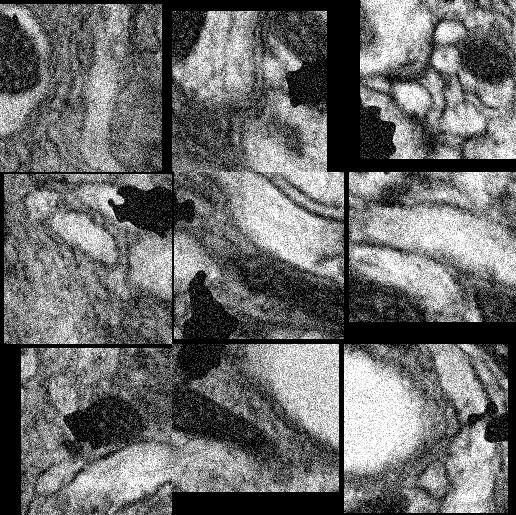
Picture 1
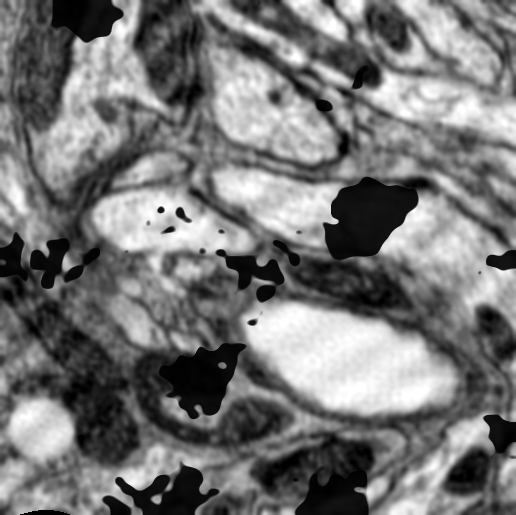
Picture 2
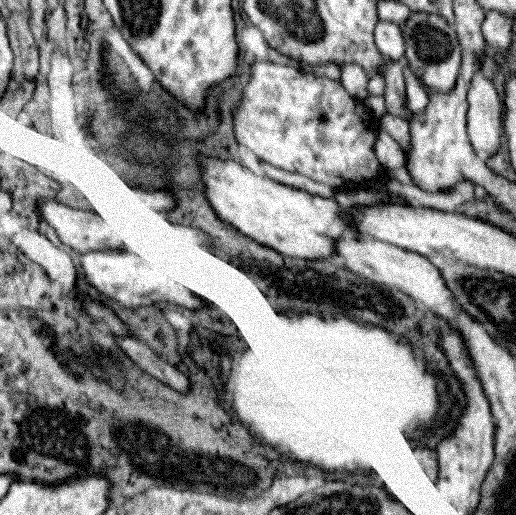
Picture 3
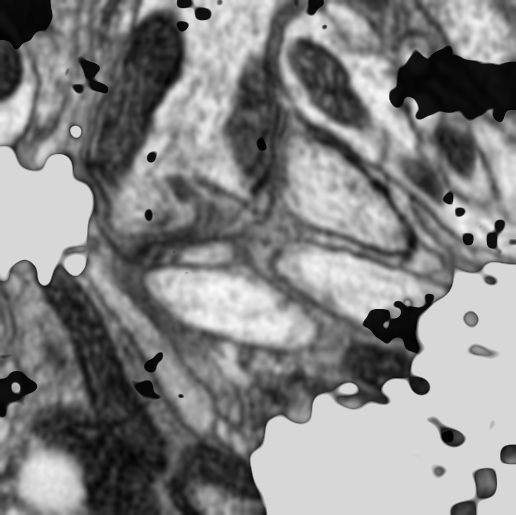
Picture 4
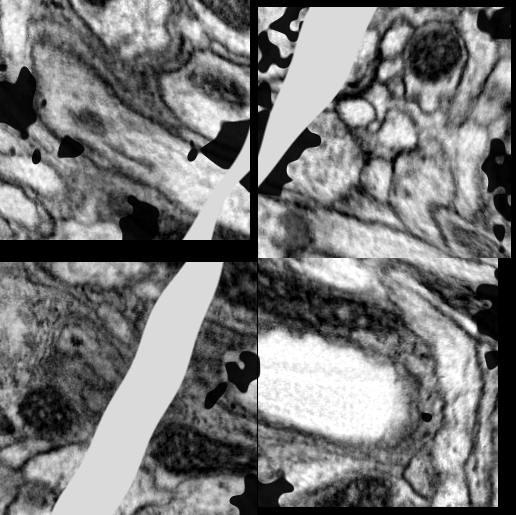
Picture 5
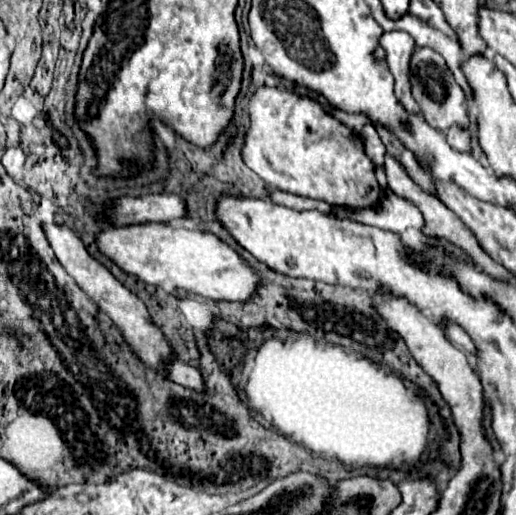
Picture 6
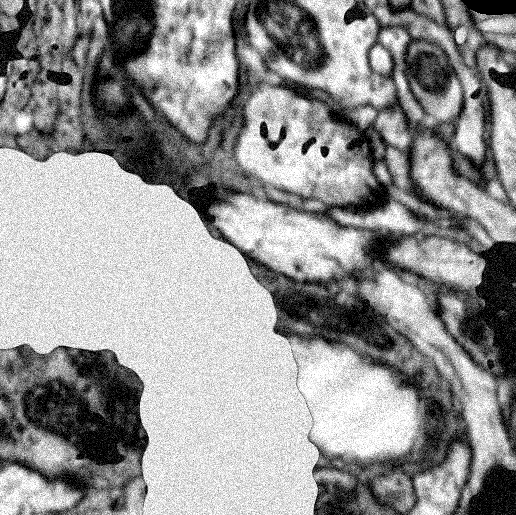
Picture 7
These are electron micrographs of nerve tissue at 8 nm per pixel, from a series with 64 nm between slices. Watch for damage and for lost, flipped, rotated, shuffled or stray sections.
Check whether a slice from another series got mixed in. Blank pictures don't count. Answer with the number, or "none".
none

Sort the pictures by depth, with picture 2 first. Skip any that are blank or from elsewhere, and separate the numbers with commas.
2, 4, 6, 7, 3, 1, 5

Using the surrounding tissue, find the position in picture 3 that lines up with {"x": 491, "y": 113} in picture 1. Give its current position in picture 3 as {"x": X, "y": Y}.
{"x": 430, "y": 92}

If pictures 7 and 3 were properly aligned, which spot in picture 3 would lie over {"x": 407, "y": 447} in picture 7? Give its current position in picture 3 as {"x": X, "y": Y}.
{"x": 430, "y": 425}

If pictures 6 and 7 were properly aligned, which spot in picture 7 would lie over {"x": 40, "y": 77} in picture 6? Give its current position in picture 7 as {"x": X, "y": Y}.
{"x": 44, "y": 88}

